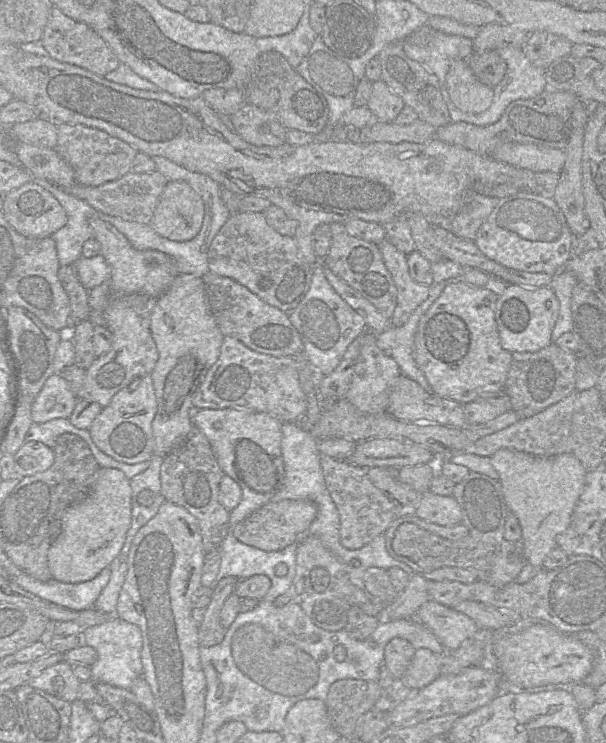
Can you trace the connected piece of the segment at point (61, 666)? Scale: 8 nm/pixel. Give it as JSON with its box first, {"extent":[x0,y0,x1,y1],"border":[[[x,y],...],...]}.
{"extent":[28,661,81,703],"border":[[[62,661],[46,668],[38,677],[30,680],[28,684],[72,703],[78,699],[81,681],[74,675],[70,664]]]}

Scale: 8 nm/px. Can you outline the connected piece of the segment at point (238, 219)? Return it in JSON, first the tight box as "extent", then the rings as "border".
{"extent":[208,212,312,312],"border":[[[262,212],[232,214],[213,238],[208,250],[209,271],[247,287],[267,304],[290,312],[309,290],[312,267],[299,257],[294,236],[275,231]]]}

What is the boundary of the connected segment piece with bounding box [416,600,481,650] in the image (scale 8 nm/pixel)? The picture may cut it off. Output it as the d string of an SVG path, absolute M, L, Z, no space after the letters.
M432 600L421 605L416 617L432 631L445 650L457 649L481 632L477 623L465 614Z

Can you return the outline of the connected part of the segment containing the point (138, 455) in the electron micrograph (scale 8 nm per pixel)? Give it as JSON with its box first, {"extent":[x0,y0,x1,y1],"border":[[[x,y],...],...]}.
{"extent":[88,375,157,464],"border":[[[150,375],[133,380],[118,391],[110,403],[102,408],[88,429],[95,446],[112,459],[126,464],[148,461],[153,455],[151,424],[157,410],[157,402]]]}

